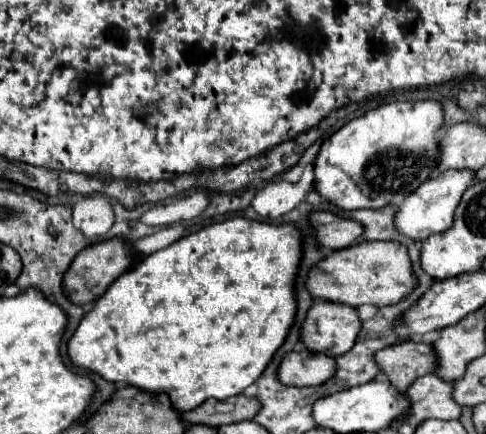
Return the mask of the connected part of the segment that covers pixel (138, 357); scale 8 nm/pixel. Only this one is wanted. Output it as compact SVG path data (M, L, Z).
M231 217L207 227L201 227L195 233L189 233L187 237L179 239L177 243L169 245L167 249L161 249L157 253L147 255L145 259L137 261L125 275L121 275L109 289L107 293L97 299L93 309L83 317L79 329L73 333L69 339L67 351L69 357L75 365L85 367L89 371L99 373L107 381L127 381L135 387L147 389L151 393L169 393L171 403L177 411L191 411L199 407L207 399L217 399L225 401L233 395L239 395L243 389L247 389L251 383L255 383L277 349L285 343L291 325L295 323L297 315L297 297L295 297L295 281L299 273L299 265L303 259L303 233L297 229L293 223L283 223L283 225L273 225L273 223L263 223L263 221L253 221L245 217Z

